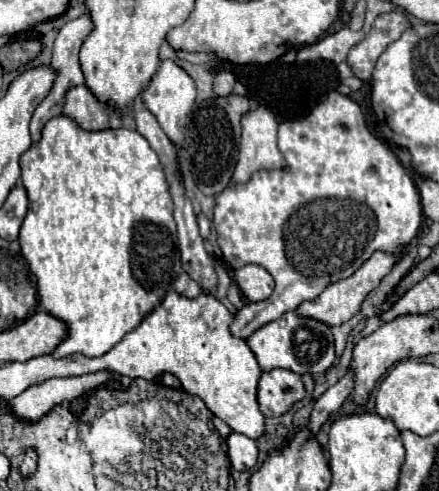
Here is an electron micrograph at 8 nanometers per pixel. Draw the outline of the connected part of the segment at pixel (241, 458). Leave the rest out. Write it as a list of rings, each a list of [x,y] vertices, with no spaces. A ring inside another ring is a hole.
[[[232,431],[226,437],[226,445],[228,445],[228,457],[230,457],[230,463],[232,463],[232,469],[244,471],[244,469],[250,469],[250,467],[256,465],[258,447],[256,447],[254,439]]]

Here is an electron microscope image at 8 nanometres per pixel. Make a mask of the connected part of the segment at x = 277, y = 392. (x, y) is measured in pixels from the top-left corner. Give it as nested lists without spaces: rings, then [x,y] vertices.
[[[288,369],[264,371],[258,383],[258,405],[264,417],[278,417],[304,397],[300,375]]]

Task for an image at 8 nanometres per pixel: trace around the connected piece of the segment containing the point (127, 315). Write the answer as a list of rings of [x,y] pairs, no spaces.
[[[56,115],[52,117],[44,129],[40,141],[34,141],[32,147],[20,157],[20,167],[22,167],[22,185],[28,191],[28,215],[20,227],[18,241],[20,253],[28,265],[30,271],[36,275],[38,281],[38,295],[40,295],[40,305],[54,317],[62,319],[68,323],[68,335],[66,339],[56,347],[52,355],[56,357],[66,357],[70,353],[82,353],[86,357],[100,357],[108,353],[120,339],[134,331],[140,325],[140,319],[160,303],[160,299],[172,289],[172,283],[178,273],[182,273],[182,263],[180,263],[180,249],[176,243],[176,221],[172,217],[172,197],[168,193],[168,183],[164,177],[164,171],[160,169],[158,155],[152,151],[148,141],[134,129],[102,129],[102,131],[86,131],[82,129],[72,117],[66,115]]]

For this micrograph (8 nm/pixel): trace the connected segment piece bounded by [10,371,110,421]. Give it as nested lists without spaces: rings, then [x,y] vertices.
[[[98,371],[82,377],[68,377],[68,379],[48,379],[40,385],[32,385],[18,397],[10,399],[10,407],[16,417],[24,421],[36,421],[46,415],[54,405],[64,401],[72,401],[88,389],[94,389],[110,379],[108,371]]]

